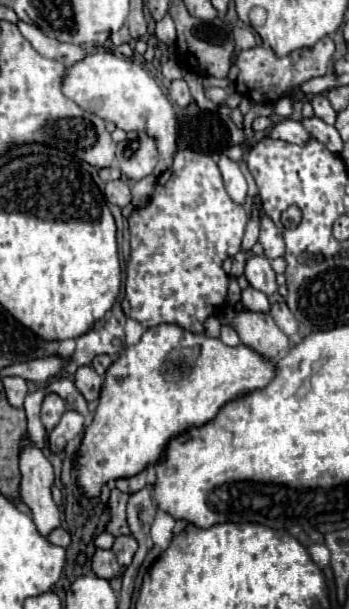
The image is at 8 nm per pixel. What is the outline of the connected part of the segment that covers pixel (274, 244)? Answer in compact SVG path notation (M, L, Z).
M267 215L261 217L259 243L263 245L267 259L275 259L275 257L281 257L281 255L285 253L285 241L283 241L283 237L279 235L279 229L273 225L271 217L267 217Z

